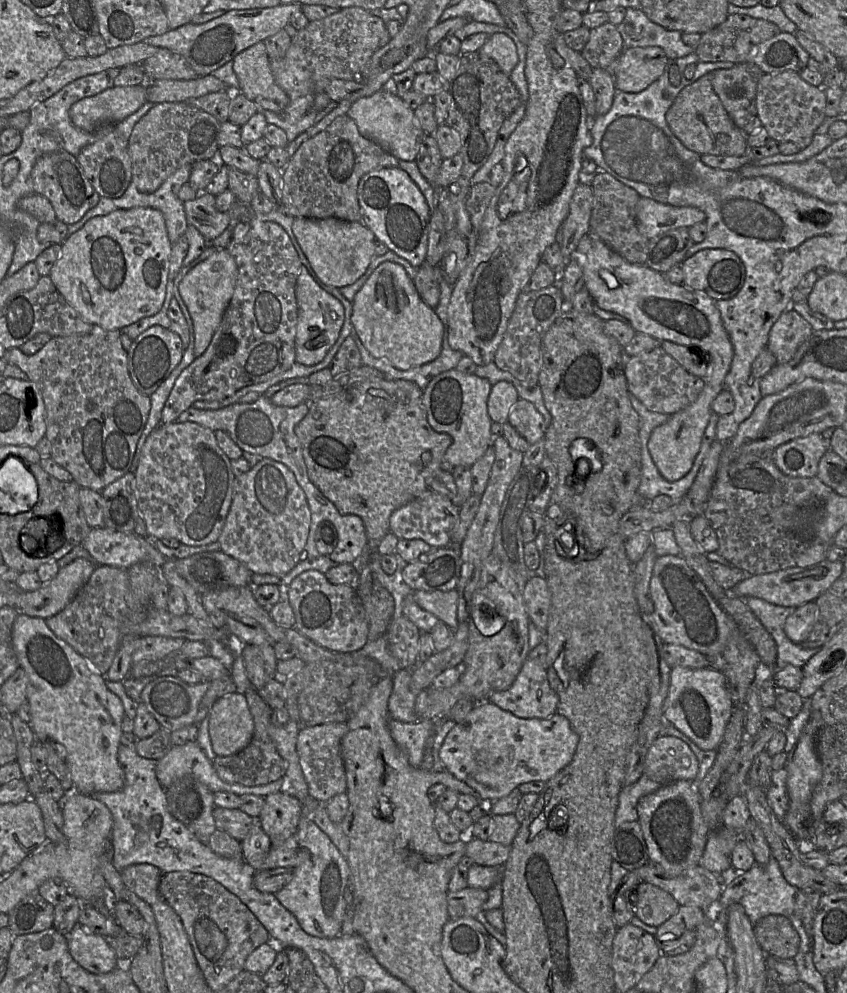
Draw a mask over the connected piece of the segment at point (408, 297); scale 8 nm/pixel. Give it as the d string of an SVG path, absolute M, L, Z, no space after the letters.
M385 261L377 266L353 302L353 332L375 358L386 359L399 370L424 365L441 353L444 326L434 309L419 296L405 269Z

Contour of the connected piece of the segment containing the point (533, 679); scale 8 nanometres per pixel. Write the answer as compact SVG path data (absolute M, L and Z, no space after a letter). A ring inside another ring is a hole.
M528 658L511 687L506 691L492 693L488 701L519 718L547 719L556 714L559 697L549 684L546 669Z

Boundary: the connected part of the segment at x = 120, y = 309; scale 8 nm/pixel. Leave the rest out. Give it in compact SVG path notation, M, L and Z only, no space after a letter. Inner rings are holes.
M154 208L118 209L107 215L93 217L61 244L61 254L48 277L88 324L104 330L119 330L138 320L157 314L164 303L169 272L171 243L163 214Z

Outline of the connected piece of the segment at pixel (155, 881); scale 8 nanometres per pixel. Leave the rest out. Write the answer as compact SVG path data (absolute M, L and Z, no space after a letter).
M148 863L133 864L122 872L125 886L149 905L158 899L158 887L163 872L156 866Z

